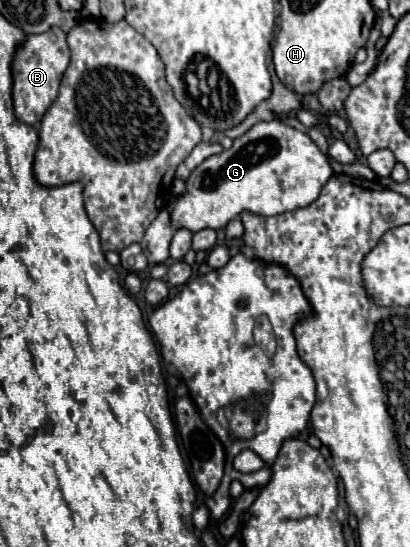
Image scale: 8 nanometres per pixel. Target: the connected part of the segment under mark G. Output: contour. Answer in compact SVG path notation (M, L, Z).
M278 119L260 121L244 135L236 137L230 149L224 149L218 155L208 157L186 181L186 193L170 203L170 223L174 229L188 229L190 233L198 233L200 229L224 229L230 219L240 215L242 211L252 211L258 215L278 215L284 211L300 209L314 203L334 175L328 157L316 147L316 143L306 135Z

